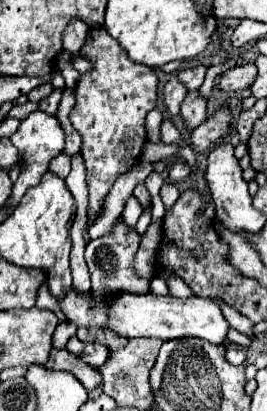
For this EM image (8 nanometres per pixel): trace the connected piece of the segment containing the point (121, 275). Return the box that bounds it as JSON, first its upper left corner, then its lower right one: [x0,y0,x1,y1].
[85,218,149,294]

